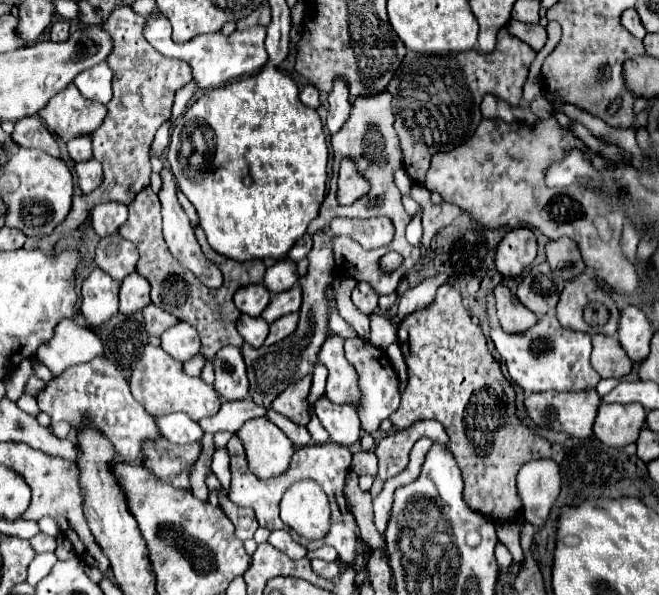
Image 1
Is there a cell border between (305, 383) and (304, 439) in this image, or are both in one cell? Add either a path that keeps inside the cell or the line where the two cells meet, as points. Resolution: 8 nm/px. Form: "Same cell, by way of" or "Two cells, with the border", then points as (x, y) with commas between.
Two cells, with the border (271, 408), (274, 409), (274, 411), (280, 413), (280, 415), (287, 417), (288, 419), (290, 419), (290, 421), (293, 421), (294, 423), (304, 424)

